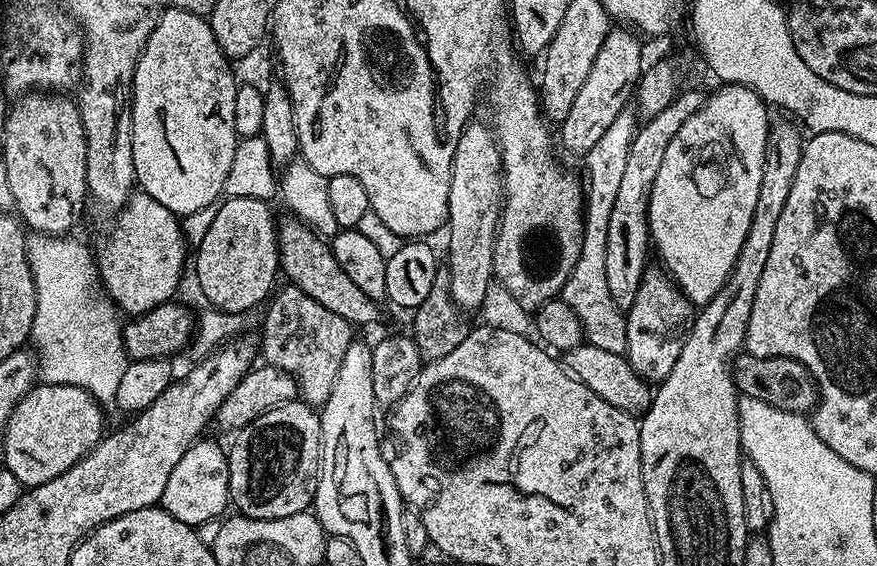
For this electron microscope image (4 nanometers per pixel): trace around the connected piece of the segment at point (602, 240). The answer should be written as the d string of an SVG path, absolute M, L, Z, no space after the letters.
M625 110L618 114L614 118L614 123L598 138L597 145L584 159L586 174L584 173L585 211L582 250L560 295L582 322L585 341L601 347L602 350L620 355L625 353L626 348L626 314L614 302L610 296L610 289L607 288L606 239L611 209L614 207L626 167L627 151L637 127L638 120L634 112L632 114L630 110Z

